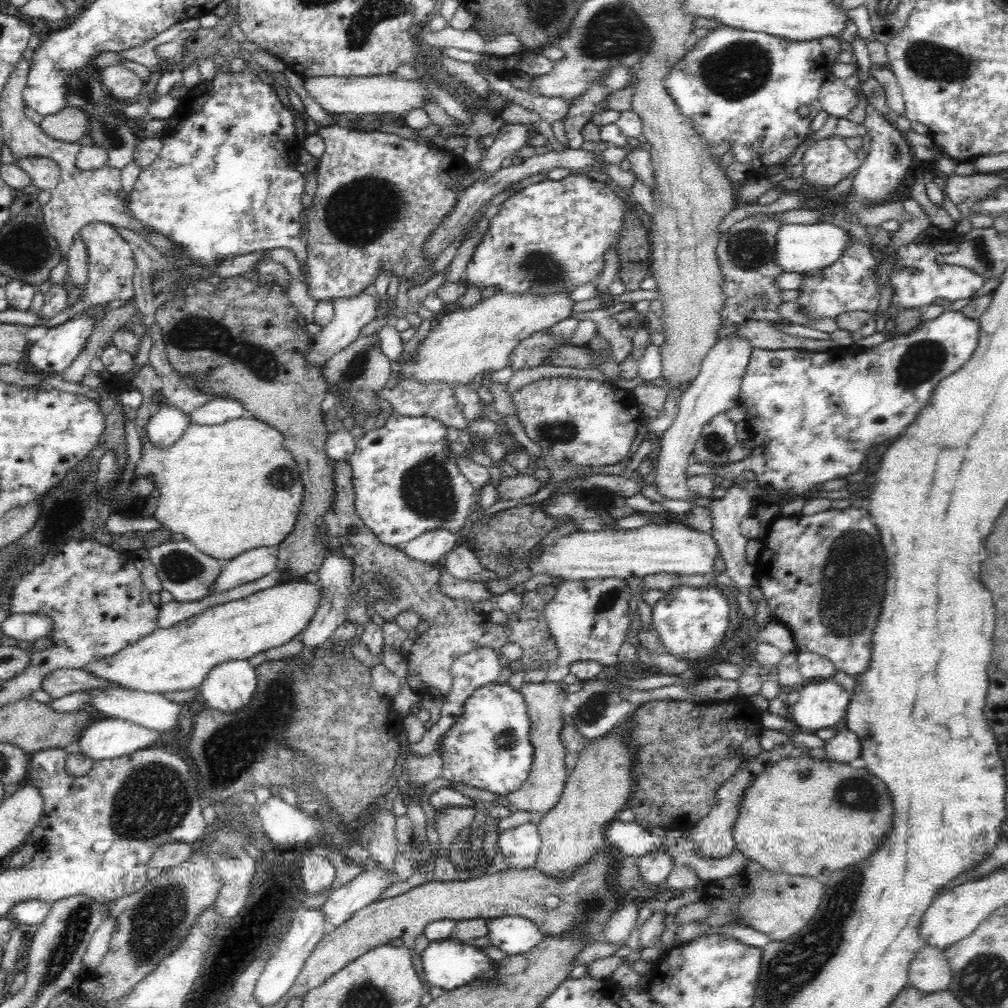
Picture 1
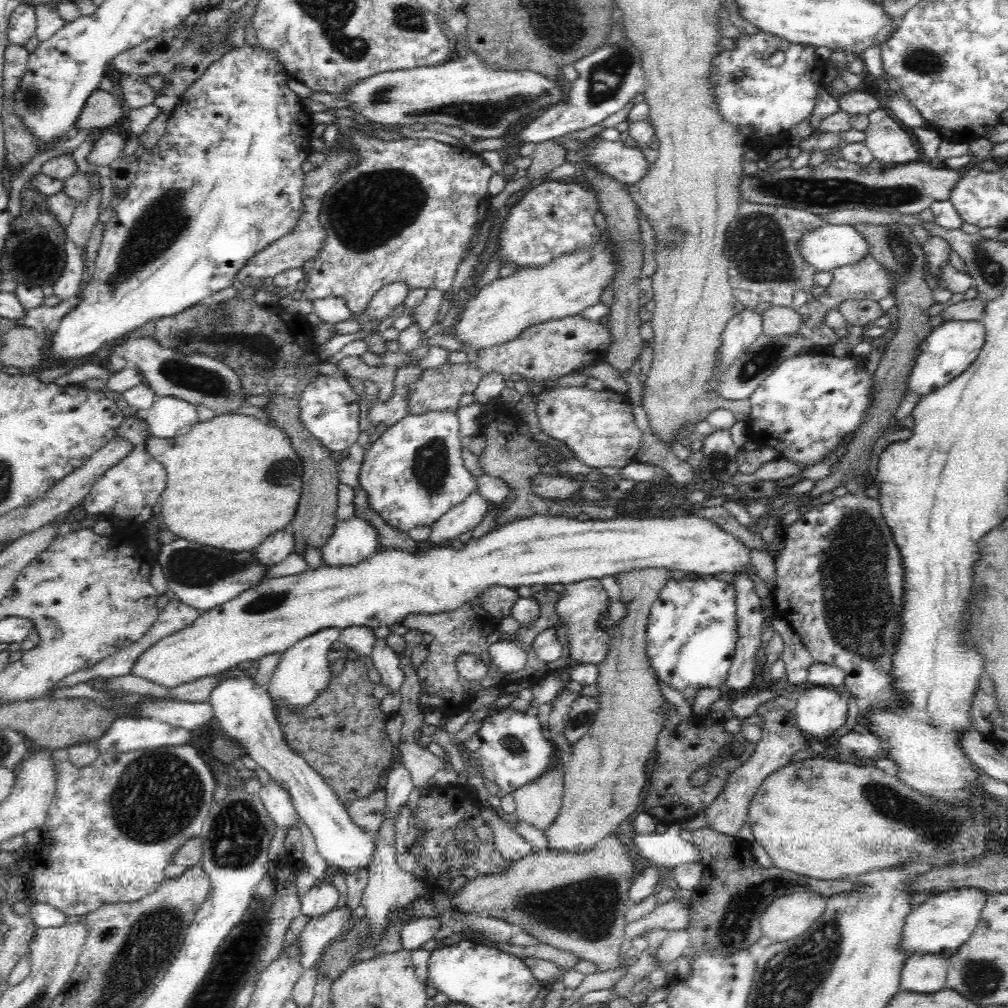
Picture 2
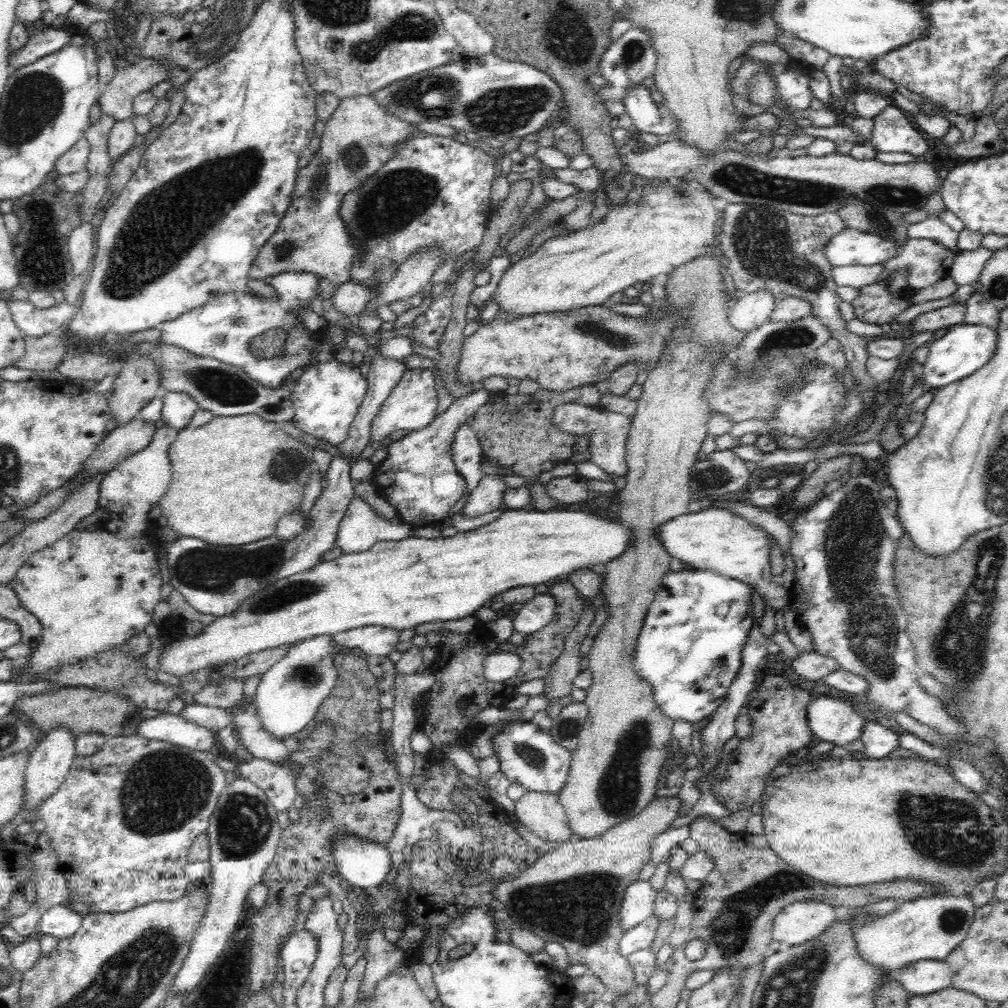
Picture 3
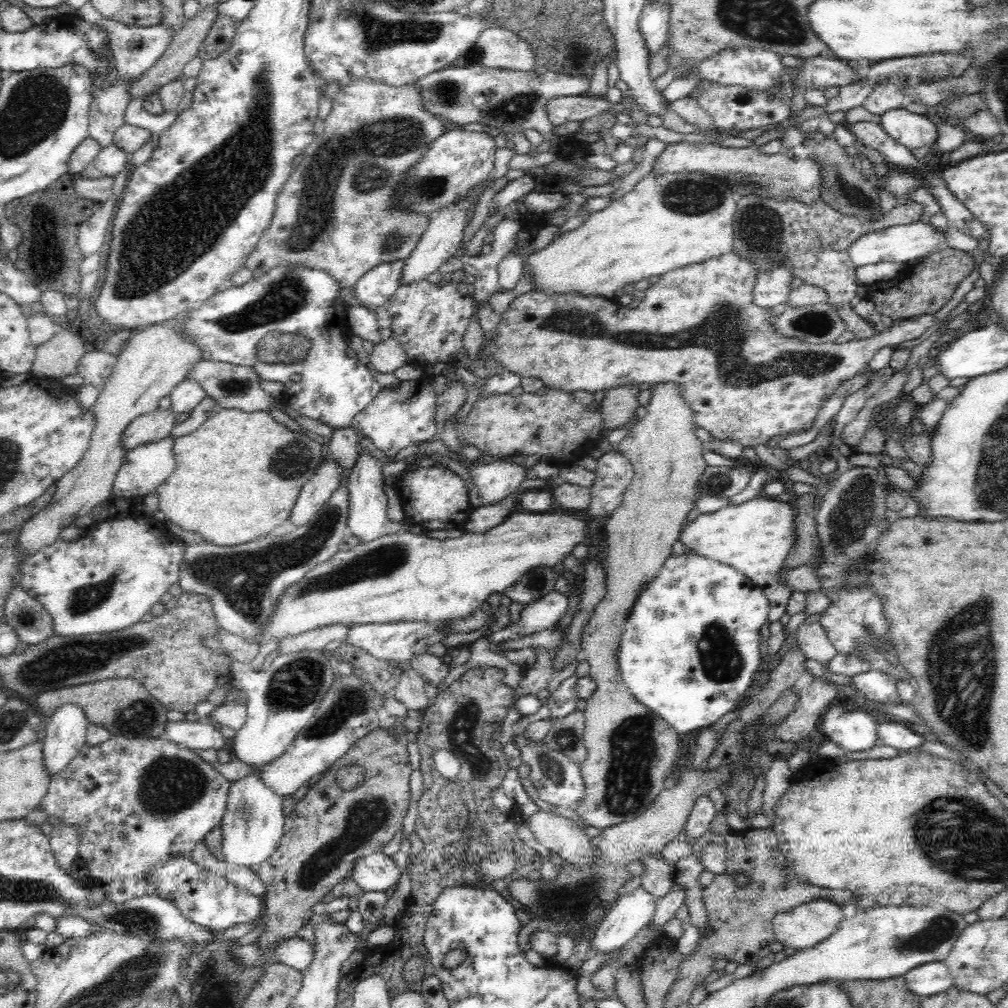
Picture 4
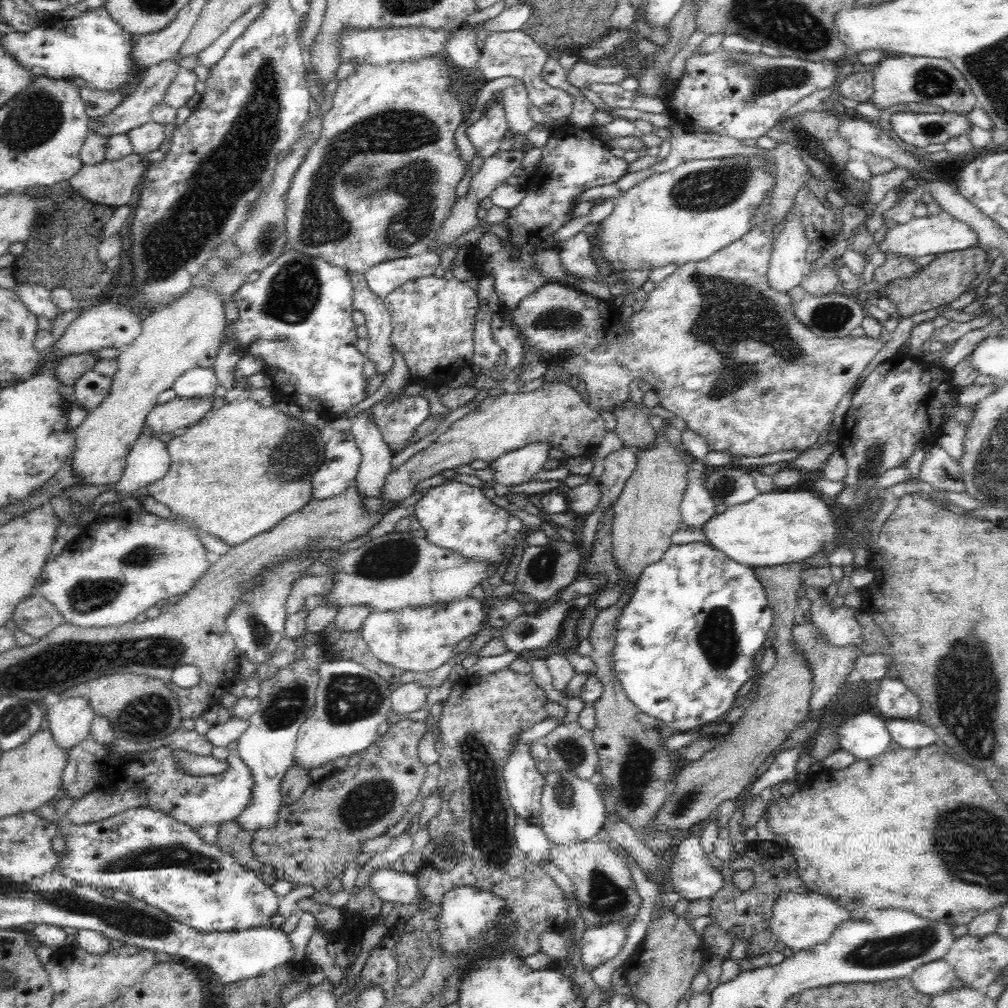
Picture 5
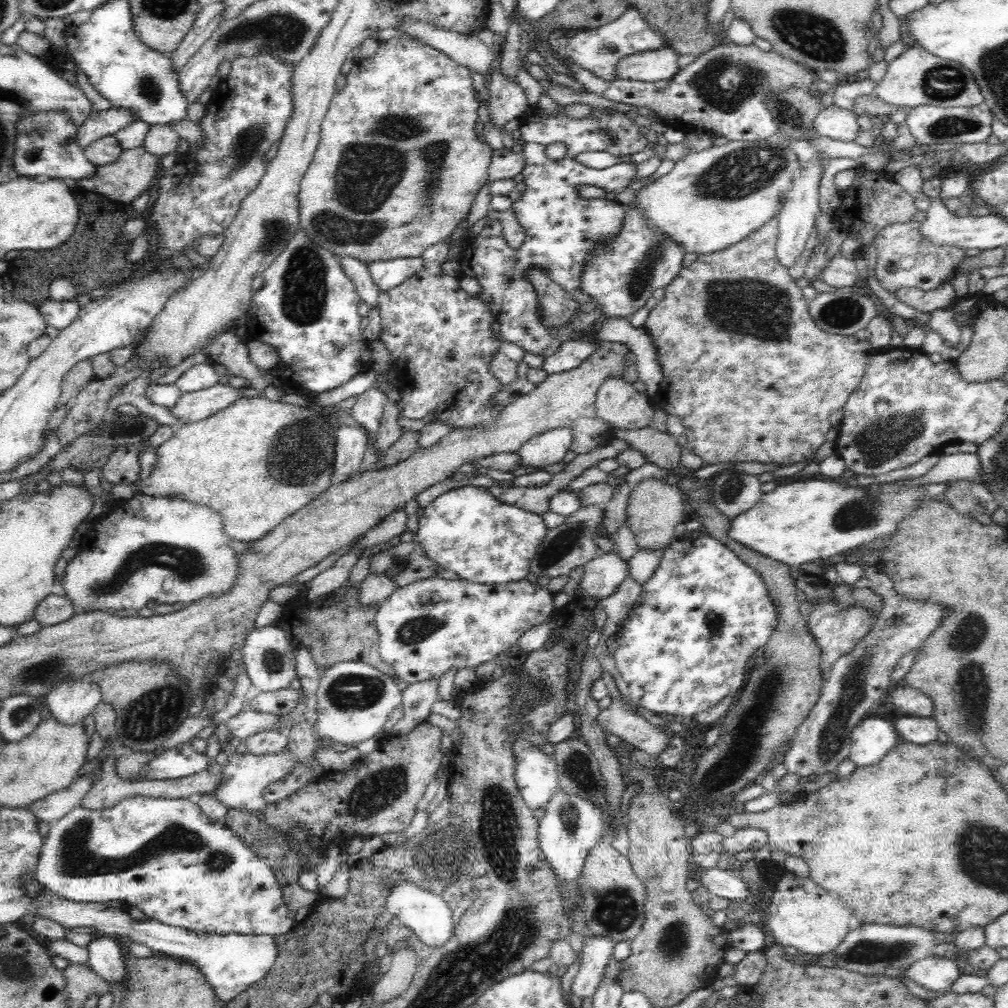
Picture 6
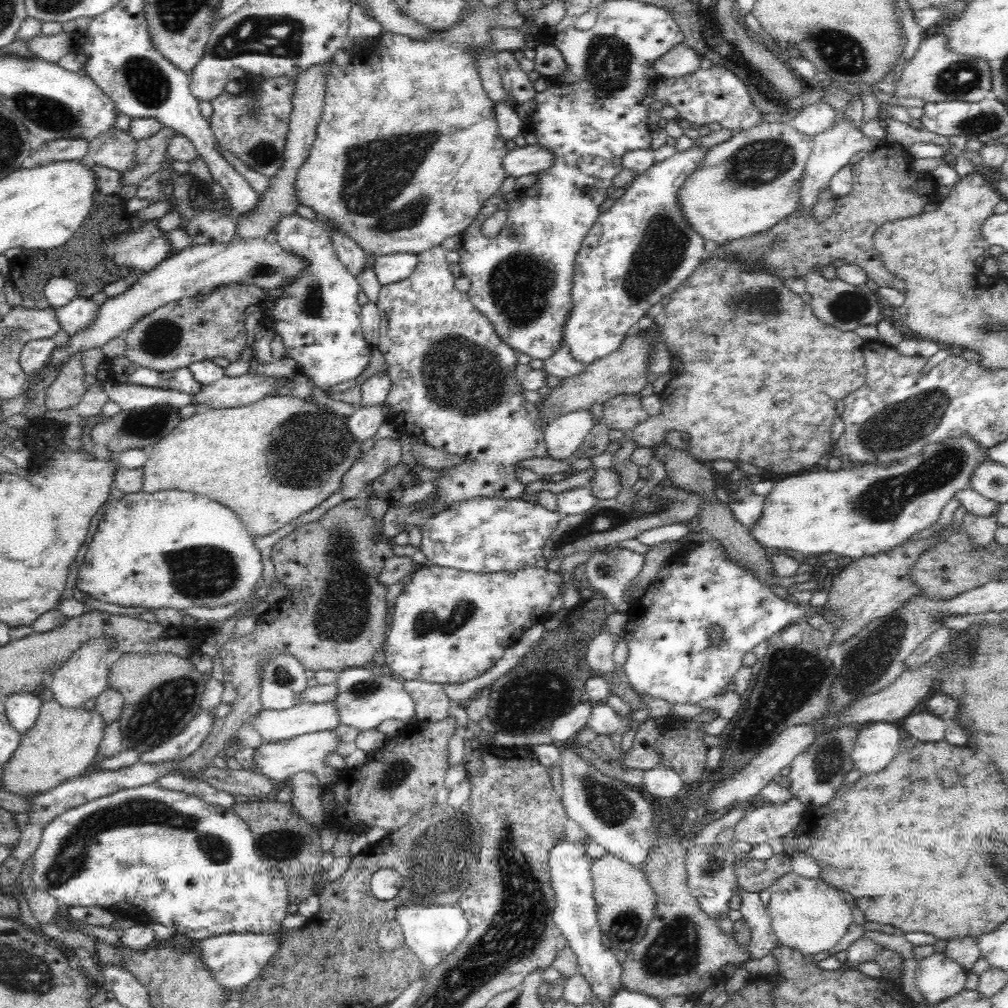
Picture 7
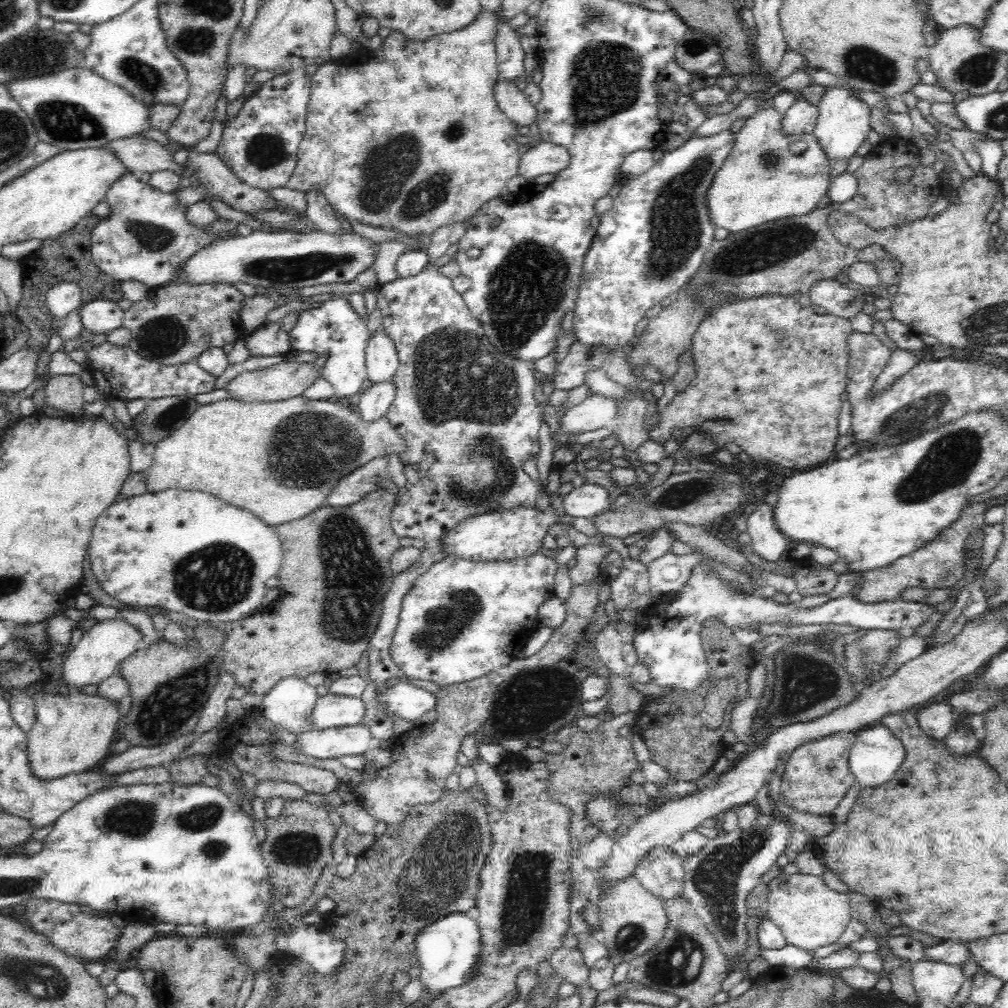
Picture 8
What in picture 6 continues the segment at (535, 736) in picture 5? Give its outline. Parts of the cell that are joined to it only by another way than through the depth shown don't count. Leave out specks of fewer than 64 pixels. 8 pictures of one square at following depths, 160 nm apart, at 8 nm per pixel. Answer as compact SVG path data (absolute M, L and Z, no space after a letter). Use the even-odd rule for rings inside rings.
M516 738L512 742L514 782L526 807L531 812L539 811L559 790L556 763L542 749L530 741Z

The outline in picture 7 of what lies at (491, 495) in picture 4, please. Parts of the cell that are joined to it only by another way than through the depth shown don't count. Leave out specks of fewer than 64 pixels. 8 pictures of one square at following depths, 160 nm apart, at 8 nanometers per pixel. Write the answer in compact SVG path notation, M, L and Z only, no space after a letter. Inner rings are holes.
M572 412L560 415L543 428L548 458L568 462L598 419L591 412Z

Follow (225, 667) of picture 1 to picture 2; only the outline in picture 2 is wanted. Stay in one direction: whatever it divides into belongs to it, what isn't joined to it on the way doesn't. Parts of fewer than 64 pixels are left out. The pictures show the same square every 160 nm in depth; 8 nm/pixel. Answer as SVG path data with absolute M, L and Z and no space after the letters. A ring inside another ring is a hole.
M237 667L220 674L208 700L218 724L227 736L245 748L247 756L269 772L272 781L288 792L295 812L314 835L318 853L327 861L328 868L348 874L368 867L375 848L374 836L363 832L350 819L345 806L322 776L288 747L274 716L271 696L253 678L254 675Z

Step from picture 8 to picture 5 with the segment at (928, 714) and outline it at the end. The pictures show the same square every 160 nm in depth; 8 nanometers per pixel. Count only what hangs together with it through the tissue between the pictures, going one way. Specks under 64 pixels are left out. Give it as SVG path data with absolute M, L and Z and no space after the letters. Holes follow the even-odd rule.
M885 719L890 740L905 749L917 749L938 742L934 729L917 719Z

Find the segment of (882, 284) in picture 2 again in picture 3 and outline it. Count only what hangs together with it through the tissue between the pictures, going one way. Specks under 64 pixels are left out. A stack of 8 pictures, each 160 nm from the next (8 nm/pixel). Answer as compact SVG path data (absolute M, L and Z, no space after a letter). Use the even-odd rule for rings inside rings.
M912 238L906 242L896 256L888 258L888 260L884 260L884 262L878 264L884 267L884 273L886 273L886 276L884 276L884 278L878 278L878 280L874 280L874 282L885 284L886 281L889 280L891 274L903 270L906 272L907 291L914 292L921 288L932 286L932 284L940 282L942 278L948 277L949 270L956 258L956 255L956 252L948 250L948 248L936 240L918 240Z

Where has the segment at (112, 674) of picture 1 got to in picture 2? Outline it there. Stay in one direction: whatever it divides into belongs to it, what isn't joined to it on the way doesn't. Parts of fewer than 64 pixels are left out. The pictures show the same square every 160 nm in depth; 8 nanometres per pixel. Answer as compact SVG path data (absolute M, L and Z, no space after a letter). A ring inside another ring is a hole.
M552 515L548 516L533 516L530 518L523 518L515 520L514 522L505 524L499 529L491 529L487 534L478 538L478 540L471 539L467 545L464 545L460 550L452 551L450 547L442 545L441 547L432 547L430 550L424 550L424 552L407 553L398 550L390 550L386 552L376 552L368 558L365 558L362 563L353 567L326 567L322 566L316 570L307 568L305 571L298 572L297 575L290 575L286 577L279 577L273 579L261 580L256 586L246 589L244 592L238 594L233 600L226 602L225 604L218 604L217 607L213 607L210 611L204 611L202 614L186 628L182 628L178 632L170 633L170 636L165 636L162 640L155 641L154 644L150 644L150 648L146 648L140 656L136 656L134 660L134 666L130 668L128 674L134 677L140 677L146 679L151 683L158 684L166 688L176 688L201 678L209 676L220 675L222 672L236 667L241 662L246 660L258 661L262 656L266 654L283 653L285 650L292 648L299 640L302 640L310 634L322 630L322 628L334 628L344 629L349 626L369 627L376 628L376 626L388 626L388 624L398 624L404 616L408 614L436 614L436 612L448 612L456 610L460 606L463 606L466 602L473 603L473 601L479 596L482 590L490 588L494 585L502 585L510 588L514 586L534 586L534 584L572 584L580 582L581 580L588 579L601 579L606 576L614 576L642 569L659 569L664 568L673 572L674 570L681 570L686 572L688 576L701 576L718 574L718 572L736 572L736 570L754 570L754 566L750 563L750 556L748 555L749 548L742 545L742 542L734 538L731 534L728 534L714 522L702 518L696 517L696 515L682 515L681 517L670 517L665 519L664 517L645 517L644 519L637 519L633 516L621 516L611 520L591 520L580 521L578 519L556 517Z

